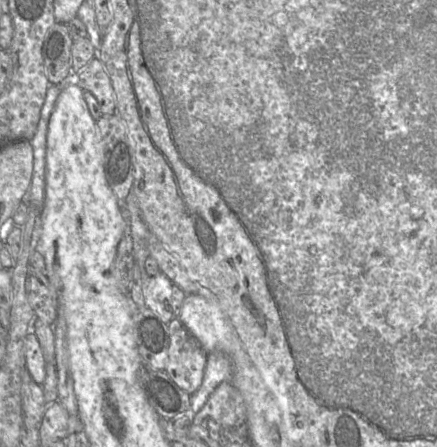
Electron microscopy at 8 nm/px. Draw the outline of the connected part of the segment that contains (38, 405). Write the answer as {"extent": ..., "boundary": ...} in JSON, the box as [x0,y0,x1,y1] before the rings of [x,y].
{"extent":[21,374,46,429],"boundary":[[[26,374],[21,387],[23,426],[39,429],[46,411],[42,386]]]}

